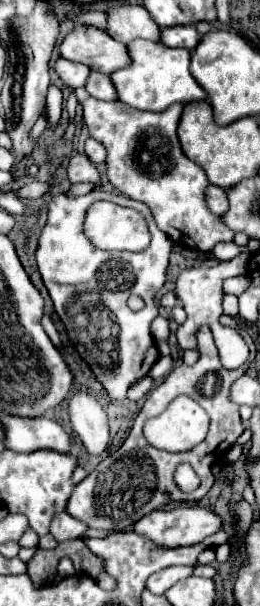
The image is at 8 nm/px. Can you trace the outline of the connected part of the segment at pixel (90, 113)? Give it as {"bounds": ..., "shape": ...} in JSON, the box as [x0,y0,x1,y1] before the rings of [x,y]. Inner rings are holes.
{"bounds":[83,97,233,251],"shape":[[[89,97],[83,101],[83,123],[93,139],[107,149],[107,177],[111,185],[145,205],[149,205],[157,227],[167,233],[177,245],[189,249],[211,251],[215,243],[233,241],[233,231],[213,215],[203,199],[209,185],[205,171],[189,161],[177,141],[177,123],[183,105],[169,105],[161,113],[139,111],[121,101],[99,101]]]}

